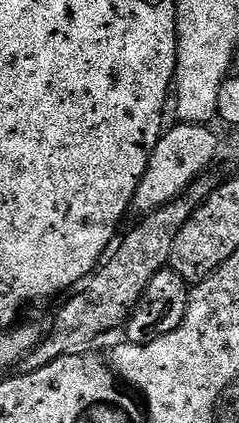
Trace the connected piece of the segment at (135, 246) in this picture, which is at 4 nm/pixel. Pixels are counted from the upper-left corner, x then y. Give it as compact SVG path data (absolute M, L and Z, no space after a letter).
M206 182L195 183L181 199L171 203L169 207L143 214L139 218L142 220L127 233L126 240L122 244L119 242L113 248L112 254L93 275L89 276L85 286L75 290L69 296L71 299L59 309L58 316L54 319L54 328L48 331L42 342L38 344L38 348L28 353L22 360L20 367L23 372L44 369L60 357L87 354L93 348L90 346L101 335L106 335L117 327L119 330L125 324L134 311L134 306L140 301L144 289L148 289L148 281L152 281L156 273L167 270L172 245L176 242L180 229L184 229L188 217L192 217L197 207L213 193L215 184Z

